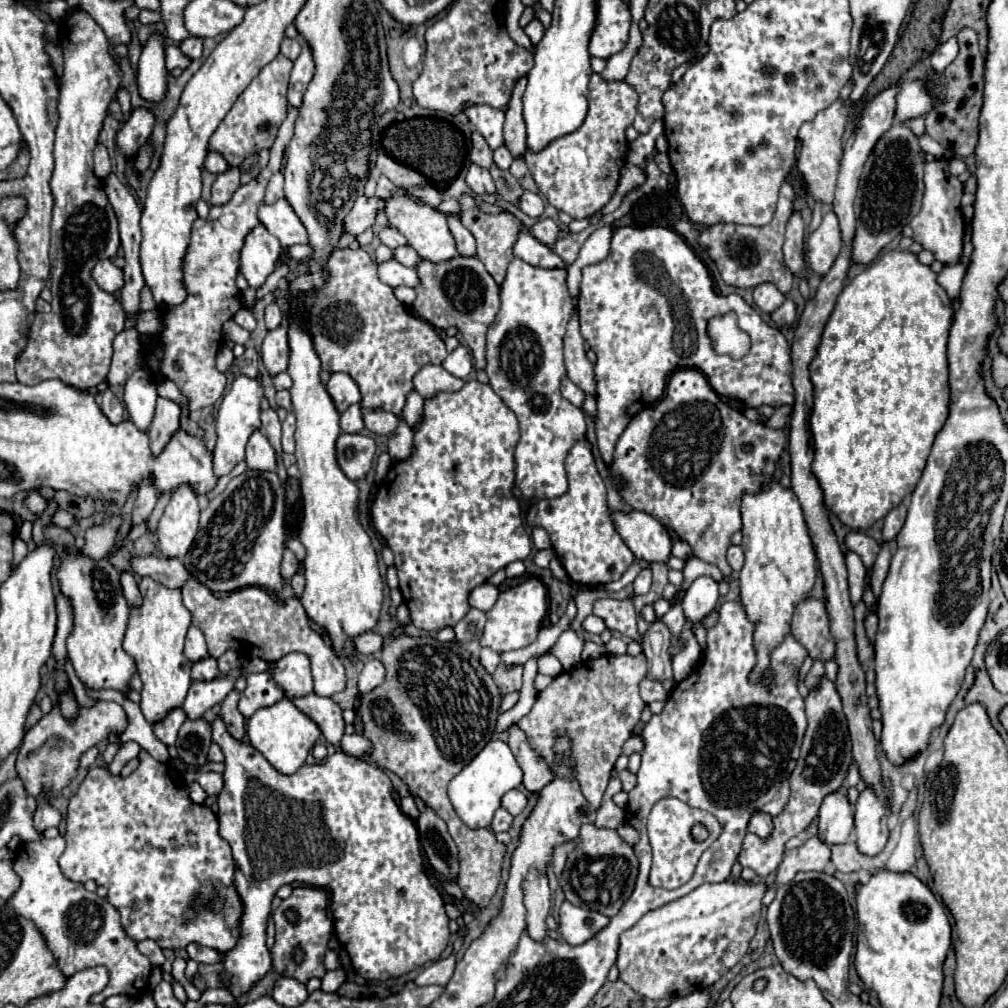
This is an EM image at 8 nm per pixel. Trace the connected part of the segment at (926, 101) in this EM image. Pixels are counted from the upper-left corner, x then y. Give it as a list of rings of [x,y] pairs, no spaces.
[[[901,80],[901,90],[897,96],[897,112],[895,112],[895,120],[897,122],[905,122],[907,118],[915,118],[915,116],[923,116],[925,112],[929,112],[937,102],[929,96],[929,92],[925,90],[925,82],[917,80],[917,82],[907,82]]]

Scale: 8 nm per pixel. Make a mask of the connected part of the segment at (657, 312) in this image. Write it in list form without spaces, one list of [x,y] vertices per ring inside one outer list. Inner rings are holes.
[[[621,226],[615,228],[609,256],[603,262],[583,268],[581,292],[579,292],[579,322],[581,336],[587,340],[591,350],[597,354],[595,378],[597,378],[597,452],[605,464],[613,458],[613,448],[623,434],[629,420],[651,402],[661,398],[669,372],[675,368],[697,368],[701,370],[711,388],[717,394],[743,400],[745,406],[783,406],[793,404],[793,384],[791,384],[791,348],[785,336],[763,322],[763,318],[737,294],[719,296],[713,288],[709,270],[699,260],[699,256],[689,248],[689,244],[675,230],[665,226]],[[733,310],[739,318],[739,328],[751,336],[751,350],[741,360],[731,360],[729,356],[717,356],[711,340],[705,334],[705,324],[711,316],[725,314]]]

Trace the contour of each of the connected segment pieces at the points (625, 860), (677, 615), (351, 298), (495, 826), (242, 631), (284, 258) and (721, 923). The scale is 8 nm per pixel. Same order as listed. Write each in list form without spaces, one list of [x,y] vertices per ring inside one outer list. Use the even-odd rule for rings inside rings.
[[[587,824],[581,828],[579,840],[581,844],[567,858],[559,886],[563,888],[565,898],[571,904],[601,912],[611,918],[619,914],[619,908],[623,908],[623,904],[629,900],[631,892],[635,890],[639,860],[633,852],[633,846],[621,840],[615,830],[607,830],[607,828],[599,830],[593,824]]]
[[[673,604],[671,610],[661,618],[661,622],[671,630],[671,646],[669,646],[669,656],[675,656],[675,652],[683,650],[683,640],[681,640],[681,632],[685,628],[687,618],[683,616],[683,608],[681,604]]]
[[[363,248],[335,250],[325,260],[323,270],[327,272],[327,280],[323,286],[305,294],[291,294],[289,288],[277,288],[273,292],[275,300],[279,300],[283,312],[293,312],[297,318],[301,318],[301,326],[309,330],[313,348],[321,360],[321,370],[349,374],[361,390],[363,408],[401,414],[407,396],[415,390],[413,376],[419,372],[419,368],[427,364],[441,364],[445,360],[447,350],[443,340],[429,322],[409,314],[405,304],[397,300],[393,288],[379,280],[377,262]]]
[[[499,808],[499,810],[495,812],[495,816],[493,816],[491,830],[493,830],[493,832],[503,832],[503,830],[509,830],[509,828],[511,828],[511,822],[513,822],[513,816],[511,816],[507,810]]]
[[[195,578],[187,580],[181,588],[183,604],[191,612],[191,624],[197,626],[209,646],[209,654],[219,658],[223,652],[235,650],[245,656],[257,656],[265,662],[275,662],[289,652],[303,652],[311,660],[311,672],[315,680],[315,694],[317,696],[333,696],[345,688],[345,668],[341,660],[333,654],[333,650],[325,644],[325,640],[309,626],[307,612],[303,610],[297,596],[279,600],[271,592],[251,586],[231,592],[227,598],[215,598],[207,586],[197,582]]]
[[[283,248],[283,250],[281,250],[281,254],[279,254],[279,262],[281,262],[281,264],[285,264],[285,266],[289,268],[289,274],[285,276],[287,286],[289,286],[295,278],[299,278],[299,276],[303,276],[303,274],[307,274],[307,272],[309,272],[307,262],[305,262],[305,260],[291,260],[285,248]]]
[[[719,882],[719,884],[701,884],[687,896],[647,912],[633,928],[623,932],[619,938],[617,968],[619,980],[623,980],[637,994],[651,1000],[673,1000],[677,996],[687,996],[699,988],[711,986],[723,974],[727,974],[747,952],[749,942],[755,936],[757,922],[761,918],[763,896],[769,890],[767,882]]]

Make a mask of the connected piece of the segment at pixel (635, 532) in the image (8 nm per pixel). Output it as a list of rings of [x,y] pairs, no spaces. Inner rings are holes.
[[[631,510],[627,514],[613,512],[613,524],[625,544],[631,548],[637,560],[645,562],[667,562],[671,558],[673,542],[667,534],[667,528],[659,524],[653,516]]]

